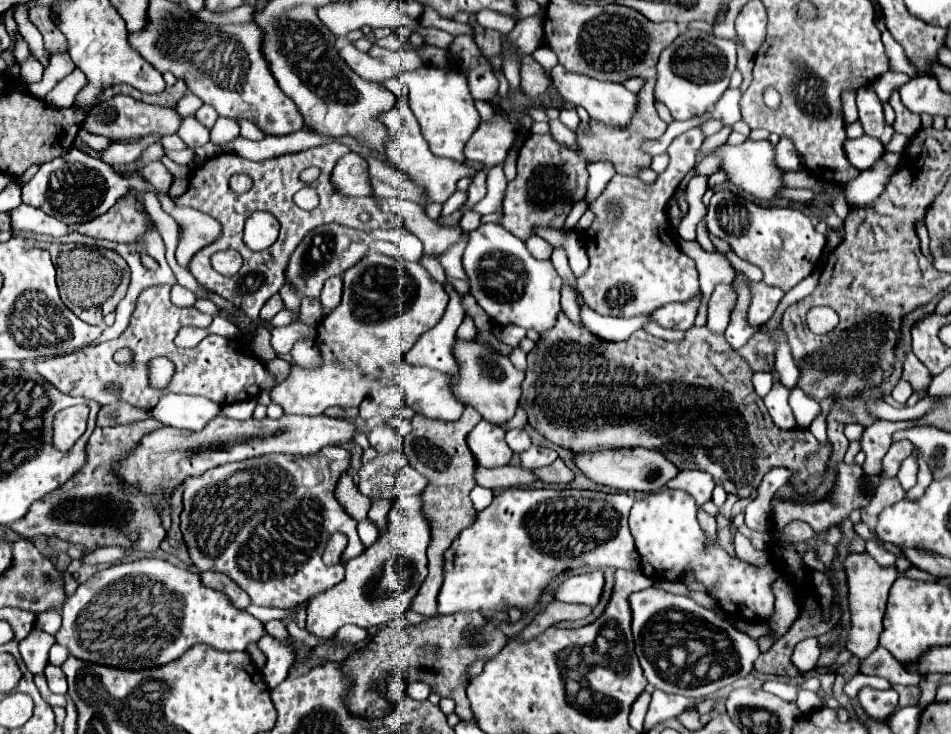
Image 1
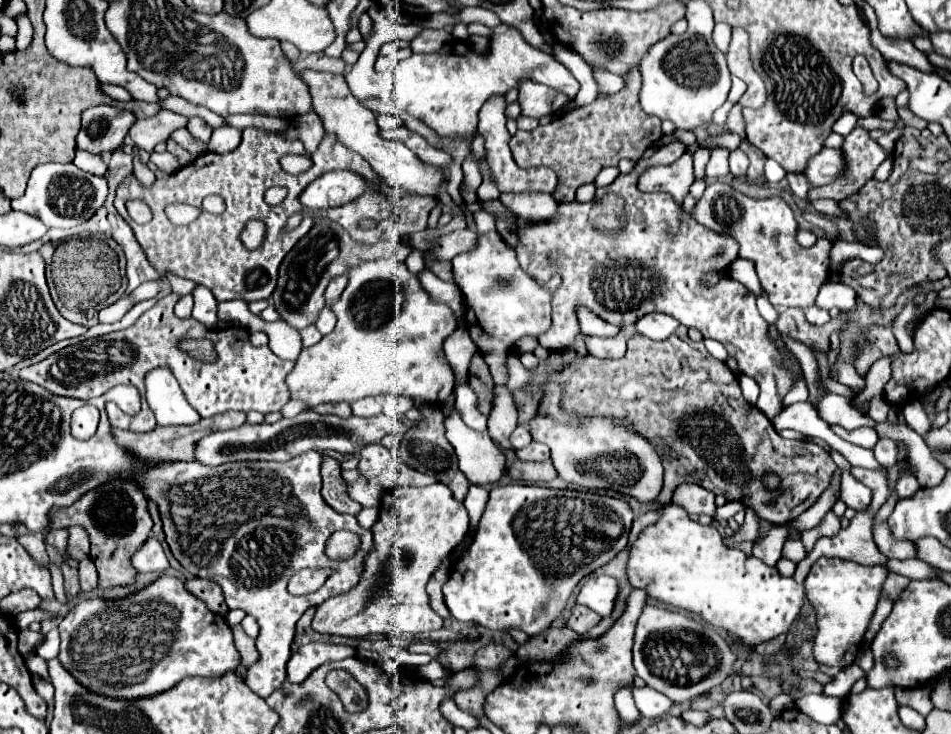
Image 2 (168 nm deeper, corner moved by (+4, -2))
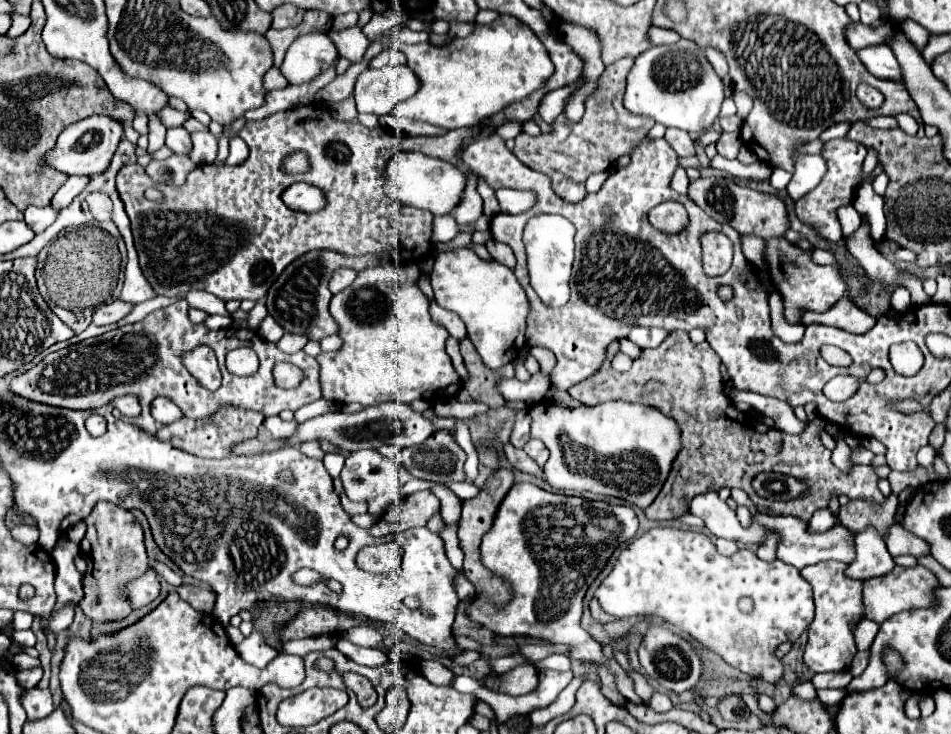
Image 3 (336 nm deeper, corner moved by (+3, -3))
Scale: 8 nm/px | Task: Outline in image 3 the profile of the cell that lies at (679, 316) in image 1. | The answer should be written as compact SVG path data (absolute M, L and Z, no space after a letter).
M632 328L632 332L628 334L628 338L638 344L640 348L656 348L664 342L664 338L668 336L668 330L662 328Z

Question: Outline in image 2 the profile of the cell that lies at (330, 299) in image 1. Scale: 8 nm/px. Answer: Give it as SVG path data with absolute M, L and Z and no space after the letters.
M339 275L335 279L331 279L331 283L327 285L327 291L325 291L325 299L327 299L327 305L331 305L333 301L339 299L339 295L343 293L343 289L347 287L347 275Z

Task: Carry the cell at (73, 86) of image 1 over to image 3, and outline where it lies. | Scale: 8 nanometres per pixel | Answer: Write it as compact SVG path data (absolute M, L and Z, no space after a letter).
M164 108L164 112L160 112L160 120L164 120L164 126L166 128L172 128L172 126L182 126L184 120L190 118L190 112L178 112L174 108Z

